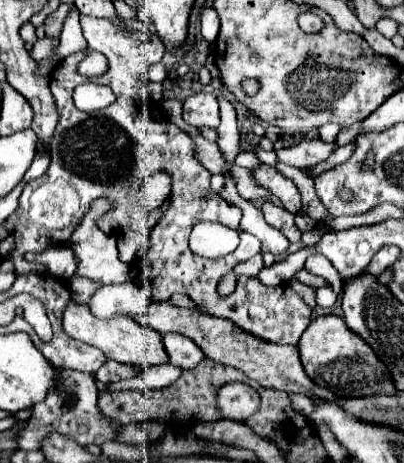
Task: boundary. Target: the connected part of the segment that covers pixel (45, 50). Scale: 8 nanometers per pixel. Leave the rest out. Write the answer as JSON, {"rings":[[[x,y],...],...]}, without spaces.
{"rings":[[[43,37],[43,39],[39,39],[39,41],[33,45],[31,57],[33,57],[35,61],[55,59],[57,47],[59,47],[59,39],[53,39],[53,37]]]}

